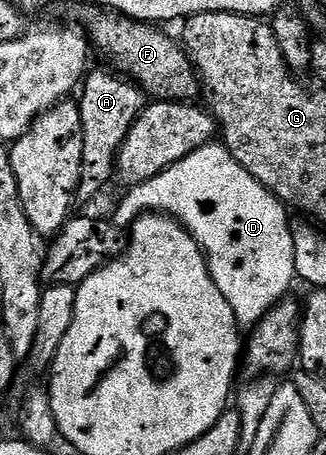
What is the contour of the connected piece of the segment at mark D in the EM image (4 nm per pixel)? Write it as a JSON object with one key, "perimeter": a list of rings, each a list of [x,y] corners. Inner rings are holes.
{"perimeter":[[[210,144],[183,156],[175,164],[171,164],[159,176],[147,180],[138,186],[130,186],[124,191],[125,199],[117,206],[116,221],[122,227],[132,227],[142,214],[160,212],[170,218],[176,218],[188,230],[190,236],[201,246],[201,253],[209,264],[209,271],[227,304],[231,304],[231,312],[235,312],[238,323],[242,327],[252,328],[257,321],[273,309],[286,297],[289,285],[297,278],[295,268],[295,244],[291,236],[290,211],[223,144]]]}

